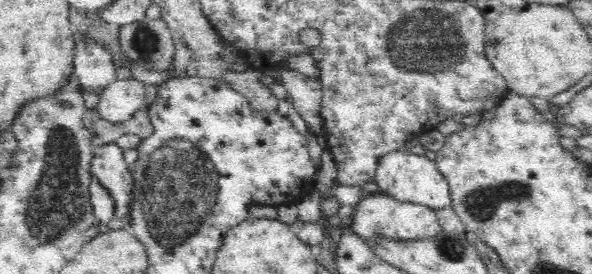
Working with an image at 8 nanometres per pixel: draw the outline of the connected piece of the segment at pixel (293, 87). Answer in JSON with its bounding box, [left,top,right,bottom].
[278,64,324,138]

